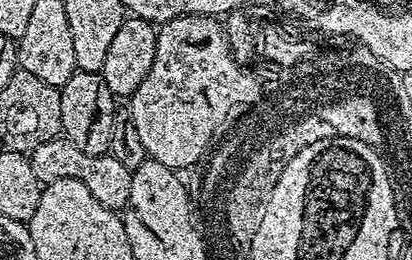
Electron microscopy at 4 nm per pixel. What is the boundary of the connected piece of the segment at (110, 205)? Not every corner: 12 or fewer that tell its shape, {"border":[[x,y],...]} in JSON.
{"border":[[63,136],[28,157],[42,183],[78,179],[122,211],[132,170],[119,156],[86,155]]}

